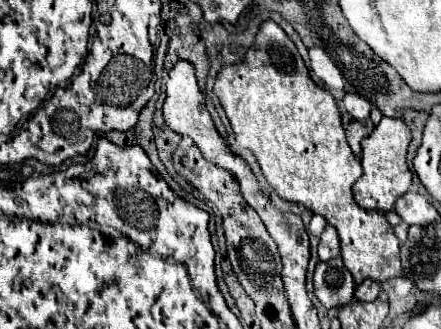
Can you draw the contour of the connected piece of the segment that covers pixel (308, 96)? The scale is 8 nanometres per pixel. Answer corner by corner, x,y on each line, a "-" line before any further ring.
272,20
260,24
254,44
248,48
244,60
236,66
224,66
220,70
214,84
214,94
226,110
236,142
242,148
252,150
262,168
262,174
266,176
274,192
282,200
304,204
310,212
324,216
326,222
338,230
340,256
358,284
366,278
384,282
396,276
404,276
404,270
400,266
400,240
396,238
394,228
388,224
382,212
368,212
354,200
352,184
362,176
362,166
346,142
346,132
340,122
336,100
328,90
322,90
312,82
296,44
278,24
274,24

